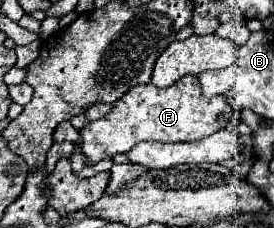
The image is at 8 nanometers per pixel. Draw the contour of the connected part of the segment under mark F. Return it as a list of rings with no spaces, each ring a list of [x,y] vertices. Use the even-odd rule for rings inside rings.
[[[195,75],[181,77],[175,85],[165,89],[155,87],[153,83],[137,85],[131,93],[125,93],[115,105],[115,109],[81,129],[81,151],[87,165],[95,165],[105,157],[131,151],[133,145],[141,141],[161,141],[161,143],[179,143],[179,141],[197,141],[205,139],[223,127],[227,127],[231,115],[235,113],[227,99],[215,95],[211,99],[203,97],[199,79]]]

